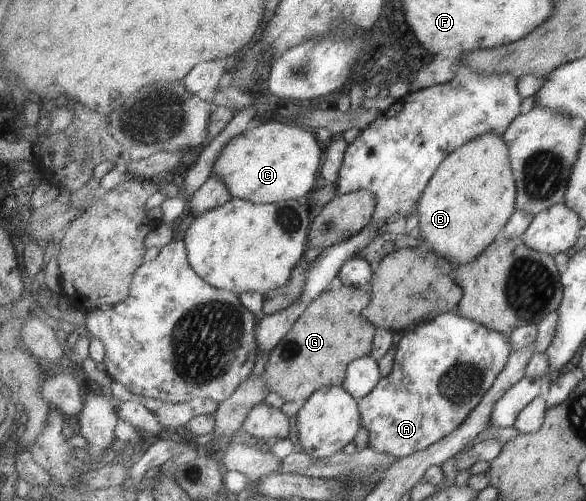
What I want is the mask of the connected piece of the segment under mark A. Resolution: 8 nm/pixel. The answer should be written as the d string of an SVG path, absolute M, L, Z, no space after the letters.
M457 311L440 314L436 319L417 325L403 334L396 348L392 371L359 401L361 425L369 431L370 447L399 458L430 447L464 423L493 387L497 377L505 371L514 351L510 338L505 334L491 330Z

